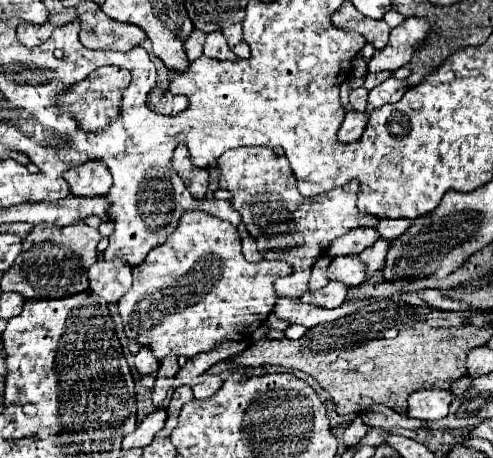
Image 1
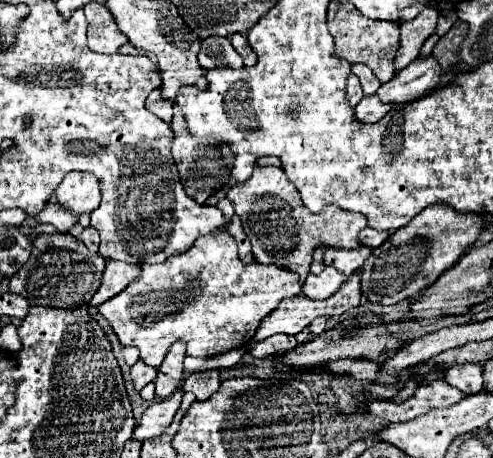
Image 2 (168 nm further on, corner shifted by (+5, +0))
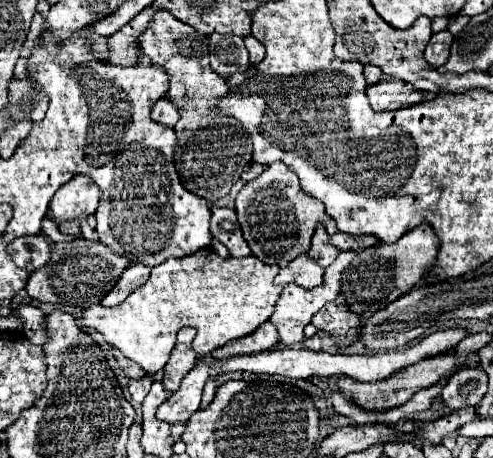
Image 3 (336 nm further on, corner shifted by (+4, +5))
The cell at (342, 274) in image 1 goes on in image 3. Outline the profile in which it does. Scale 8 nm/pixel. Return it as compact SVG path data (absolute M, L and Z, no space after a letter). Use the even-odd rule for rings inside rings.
M298 255L294 261L290 261L278 275L274 283L296 283L298 287L304 289L314 289L322 283L324 277L324 269L310 261L308 255Z

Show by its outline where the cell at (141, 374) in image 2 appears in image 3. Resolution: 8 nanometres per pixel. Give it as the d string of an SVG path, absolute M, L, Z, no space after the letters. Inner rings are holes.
M144 375L142 379L138 381L130 381L128 389L130 389L130 395L134 401L144 401L146 393L150 391L150 385L152 385L152 377L150 375Z

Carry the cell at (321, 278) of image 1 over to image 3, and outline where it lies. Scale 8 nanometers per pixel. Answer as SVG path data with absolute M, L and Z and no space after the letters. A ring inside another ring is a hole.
M318 225L316 233L314 233L314 237L312 237L312 247L310 247L310 251L308 251L308 257L310 257L312 261L316 261L318 265L328 267L328 265L338 257L338 253L340 253L340 251L328 243L326 227L324 227L324 225Z

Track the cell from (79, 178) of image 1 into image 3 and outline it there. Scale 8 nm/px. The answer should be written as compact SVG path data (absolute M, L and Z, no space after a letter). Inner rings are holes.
M76 175L72 181L62 185L54 193L48 215L56 223L64 223L72 219L86 219L88 215L96 213L98 199L100 199L98 185L86 175Z

